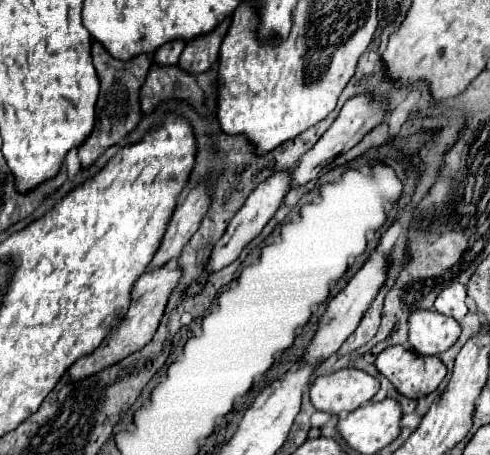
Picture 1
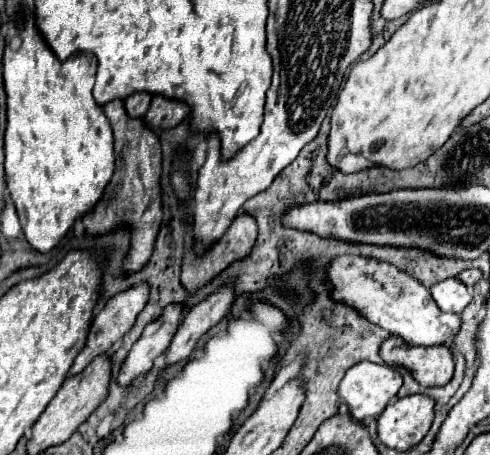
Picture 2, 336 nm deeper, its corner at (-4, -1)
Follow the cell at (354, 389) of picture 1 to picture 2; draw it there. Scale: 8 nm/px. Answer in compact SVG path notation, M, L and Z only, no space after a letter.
M358 362L342 378L338 396L348 404L354 420L364 420L368 416L374 416L374 418L380 416L382 410L386 408L388 400L398 394L400 386L402 386L402 376L400 376L400 372L392 370L390 366L378 366L374 362Z

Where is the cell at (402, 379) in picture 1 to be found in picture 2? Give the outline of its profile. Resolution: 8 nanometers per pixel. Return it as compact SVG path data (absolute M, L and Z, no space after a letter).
M388 336L380 346L380 356L388 366L404 366L422 386L444 386L454 374L454 356L442 346L410 346L400 336Z

